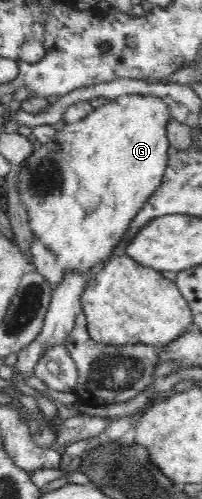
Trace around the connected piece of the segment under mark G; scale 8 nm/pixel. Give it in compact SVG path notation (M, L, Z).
M126 94L120 96L118 100L107 100L102 108L93 109L86 118L82 118L76 124L67 124L64 120L60 122L62 130L57 130L53 137L53 142L36 145L30 158L26 158L24 165L20 167L20 196L26 213L28 213L28 225L32 234L38 235L40 241L48 247L48 251L56 257L58 264L64 267L64 272L74 271L74 273L85 273L90 271L89 268L96 266L102 261L108 262L109 254L115 246L124 238L131 227L132 220L135 219L136 213L144 208L150 196L160 187L166 166L168 166L168 148L171 144L168 139L167 127L170 120L173 120L171 110L166 102L153 98L152 96L141 96L140 94Z

